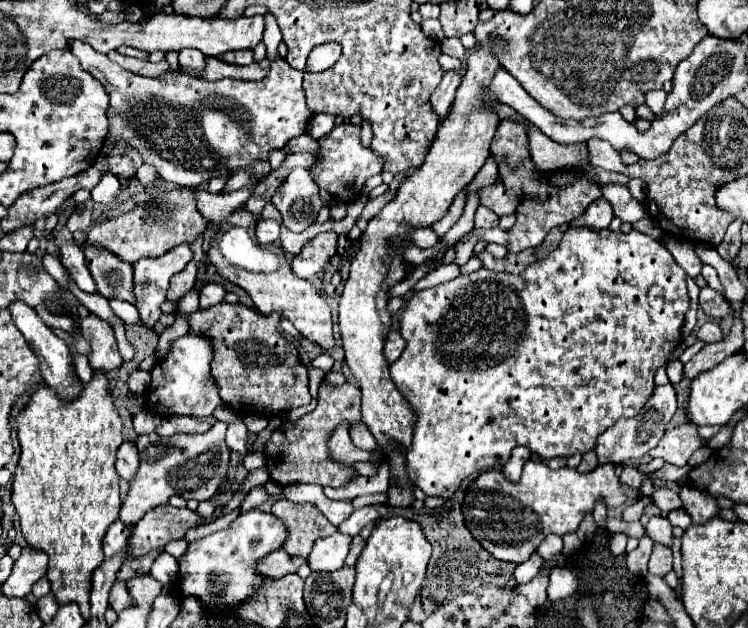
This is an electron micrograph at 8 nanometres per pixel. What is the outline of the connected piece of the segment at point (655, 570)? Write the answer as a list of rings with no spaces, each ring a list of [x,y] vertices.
[[[655,544],[653,552],[651,552],[651,558],[649,558],[649,572],[663,578],[671,568],[673,568],[671,548],[663,546],[663,544]]]

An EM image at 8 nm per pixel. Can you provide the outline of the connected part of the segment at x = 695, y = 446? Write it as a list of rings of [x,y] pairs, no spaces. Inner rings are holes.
[[[683,422],[671,430],[665,432],[665,436],[661,438],[661,442],[657,444],[657,448],[649,450],[651,458],[663,458],[669,464],[675,466],[687,466],[689,458],[693,452],[697,452],[699,448],[711,448],[711,450],[721,450],[723,446],[727,446],[731,440],[731,430],[729,426],[723,426],[723,430],[705,440],[697,434],[697,426],[693,426],[693,422]]]

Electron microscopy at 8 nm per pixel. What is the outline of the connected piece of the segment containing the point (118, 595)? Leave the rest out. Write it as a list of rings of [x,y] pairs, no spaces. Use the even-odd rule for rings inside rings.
[[[121,580],[115,582],[115,586],[111,588],[111,602],[109,604],[117,612],[121,612],[123,608],[127,608],[127,606],[133,604],[133,600],[131,600],[131,596],[127,592],[127,584],[125,582],[121,582]]]

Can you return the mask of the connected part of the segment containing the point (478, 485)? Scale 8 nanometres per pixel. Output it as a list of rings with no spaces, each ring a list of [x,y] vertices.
[[[527,460],[517,482],[505,478],[503,470],[487,470],[479,474],[465,492],[463,516],[465,526],[473,538],[497,560],[527,562],[537,550],[541,540],[555,532],[575,532],[585,512],[591,512],[597,498],[605,498],[607,506],[621,506],[627,494],[621,490],[619,478],[613,472],[613,464],[597,466],[595,470],[581,474],[575,468],[549,470],[541,462]]]

